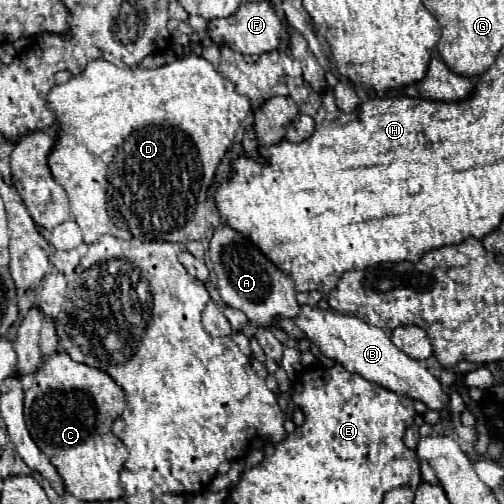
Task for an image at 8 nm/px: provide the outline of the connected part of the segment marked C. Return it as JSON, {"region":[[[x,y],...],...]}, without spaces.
{"region":[[[66,351],[50,355],[44,365],[34,373],[34,403],[26,413],[26,423],[32,439],[48,453],[52,465],[62,477],[64,489],[72,493],[78,501],[118,501],[122,497],[122,487],[118,473],[124,469],[128,451],[124,443],[110,431],[110,425],[124,411],[124,391],[122,387],[104,371],[76,363]]]}

